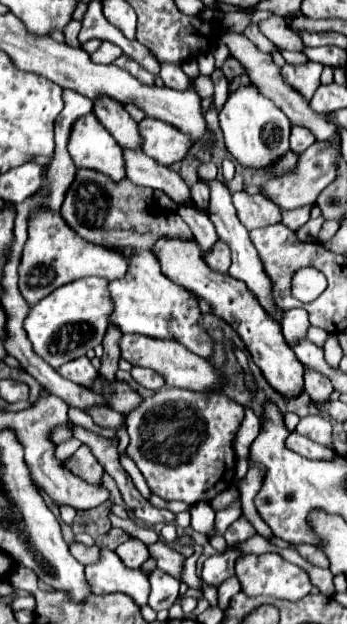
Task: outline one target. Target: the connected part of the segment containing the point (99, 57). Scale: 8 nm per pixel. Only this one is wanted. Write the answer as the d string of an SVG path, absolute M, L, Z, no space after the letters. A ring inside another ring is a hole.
M103 42L101 48L91 54L91 60L93 60L93 62L107 62L107 64L111 64L111 62L113 62L115 58L119 58L121 54L123 54L123 52L121 52L113 42Z

